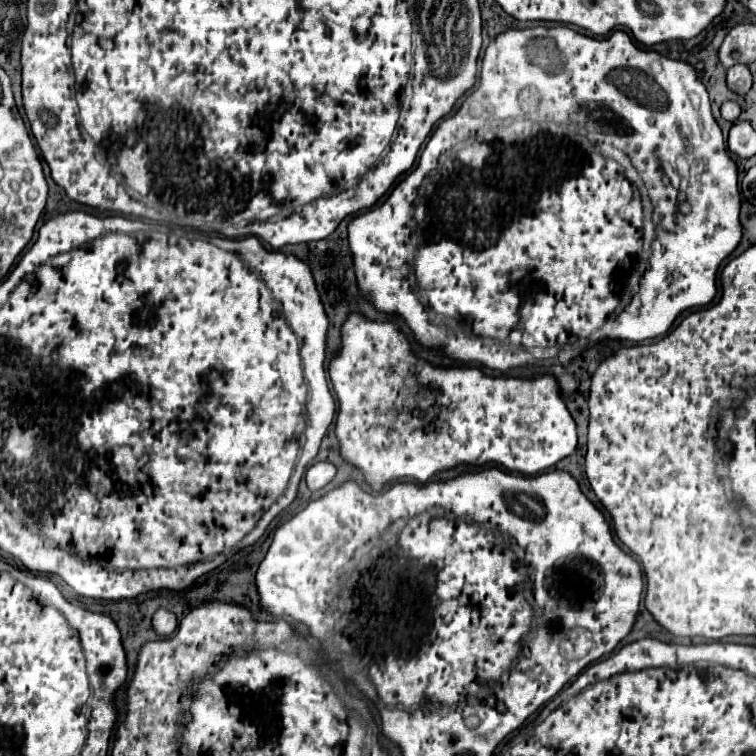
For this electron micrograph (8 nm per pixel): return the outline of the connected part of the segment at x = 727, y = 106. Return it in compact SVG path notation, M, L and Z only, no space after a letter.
M724 102L722 104L722 118L728 122L736 122L740 116L740 106L736 102Z

